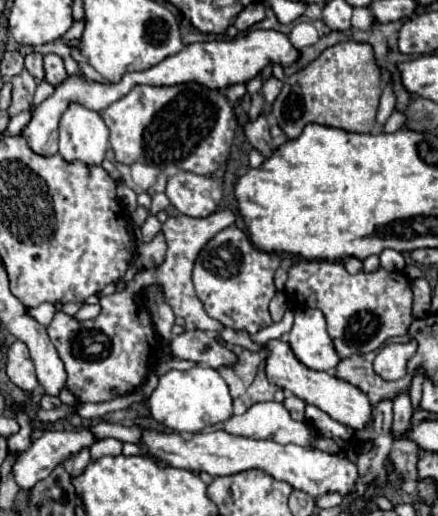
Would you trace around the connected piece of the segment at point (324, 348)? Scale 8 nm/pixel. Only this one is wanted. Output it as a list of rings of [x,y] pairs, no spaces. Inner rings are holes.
[[[319,309],[295,311],[293,329],[289,331],[289,345],[295,357],[313,371],[333,371],[337,367],[337,351],[327,335],[325,317]]]

